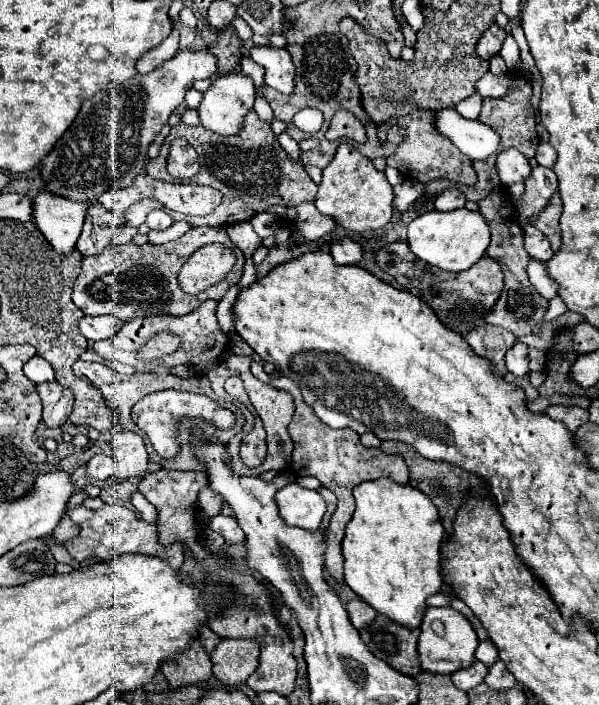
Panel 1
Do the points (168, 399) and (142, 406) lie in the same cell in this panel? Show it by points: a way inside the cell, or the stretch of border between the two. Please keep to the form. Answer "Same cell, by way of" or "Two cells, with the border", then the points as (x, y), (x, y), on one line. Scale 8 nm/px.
Same cell, by way of (155, 401)

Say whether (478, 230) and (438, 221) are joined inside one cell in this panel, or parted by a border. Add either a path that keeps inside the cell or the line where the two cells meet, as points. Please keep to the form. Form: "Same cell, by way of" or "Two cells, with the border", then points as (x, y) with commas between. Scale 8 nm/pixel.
Same cell, by way of (459, 231)

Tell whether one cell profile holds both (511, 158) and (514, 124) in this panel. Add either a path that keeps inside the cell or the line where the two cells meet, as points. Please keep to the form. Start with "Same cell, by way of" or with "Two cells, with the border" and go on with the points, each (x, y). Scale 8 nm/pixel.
Two cells, with the border (498, 153), (501, 153), (509, 148), (515, 147), (529, 159)

